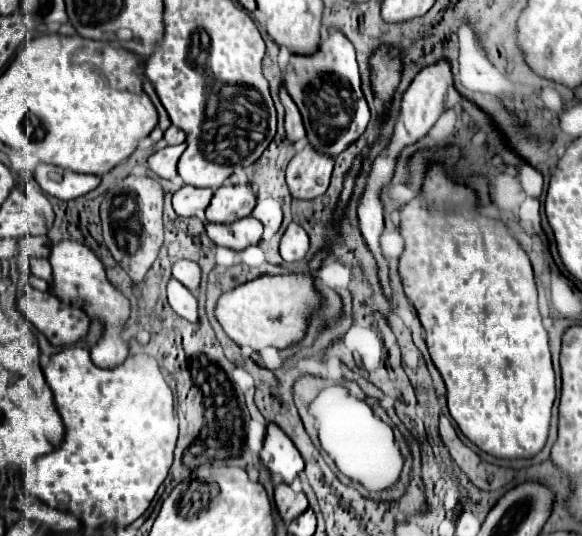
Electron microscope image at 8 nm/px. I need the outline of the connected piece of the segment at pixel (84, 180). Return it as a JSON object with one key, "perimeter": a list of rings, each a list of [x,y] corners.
{"perimeter":[[[50,164],[36,166],[36,182],[40,184],[42,192],[58,198],[58,200],[74,200],[98,188],[100,176],[92,174],[74,174]]]}

